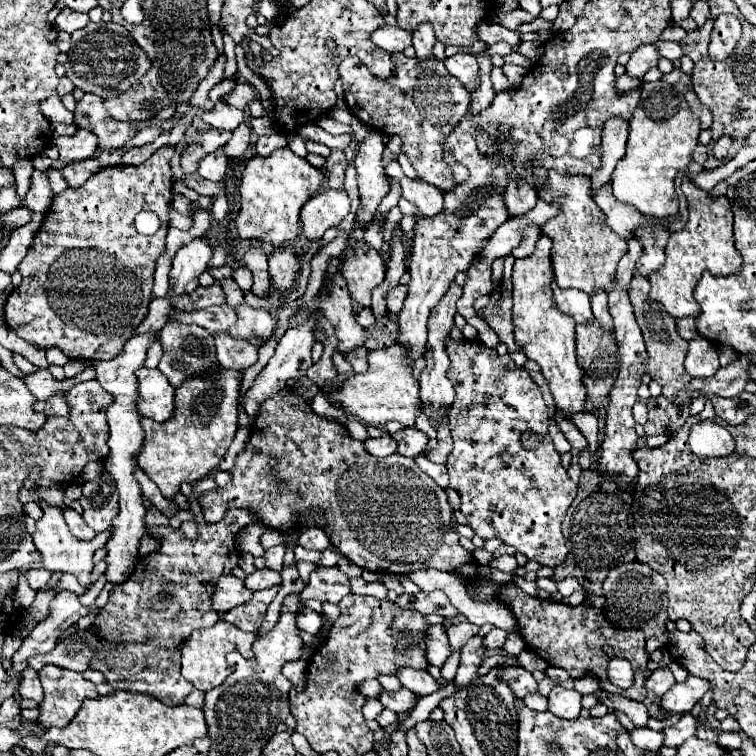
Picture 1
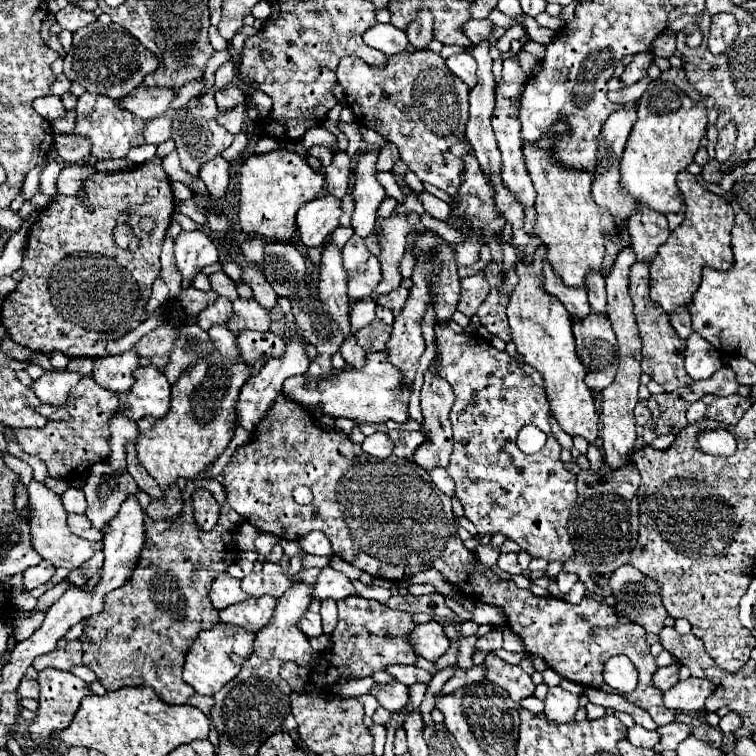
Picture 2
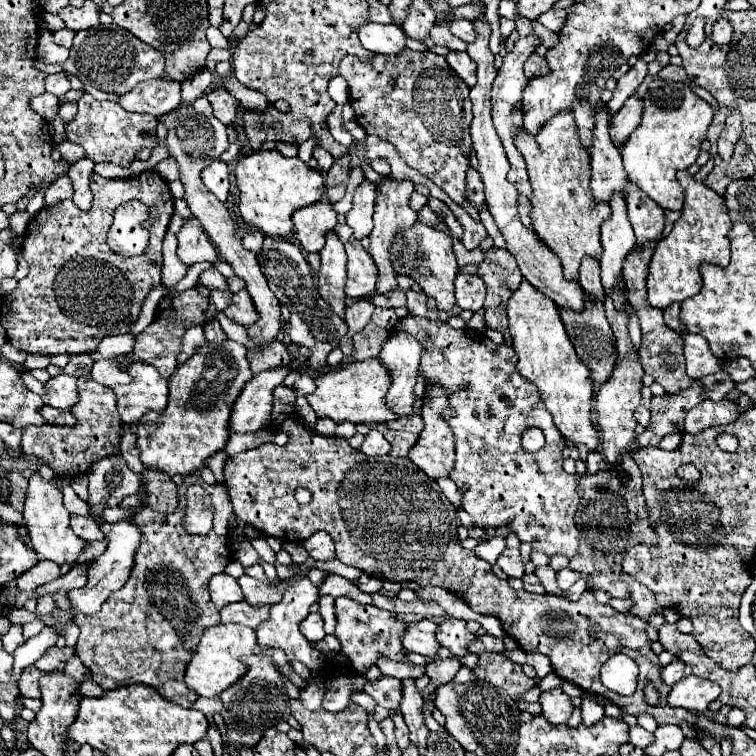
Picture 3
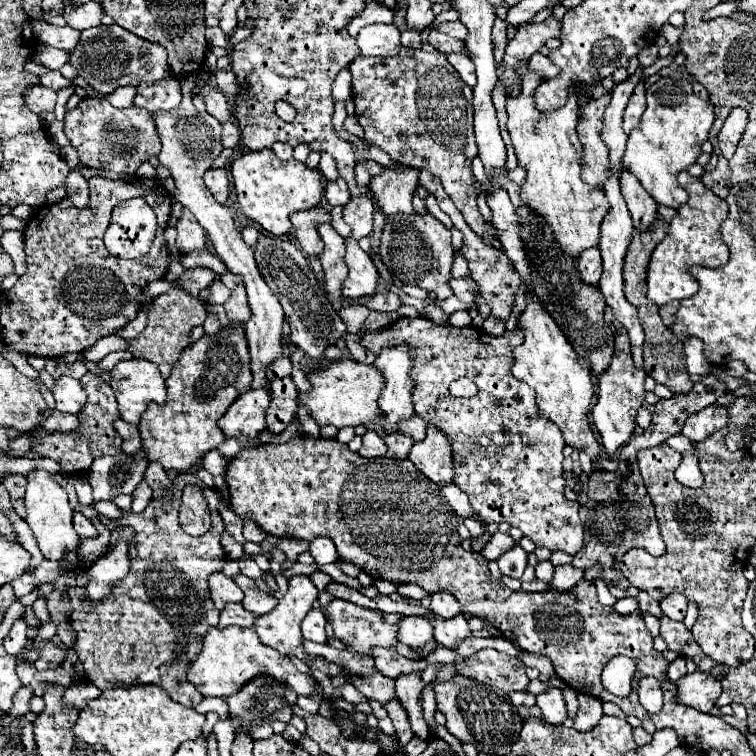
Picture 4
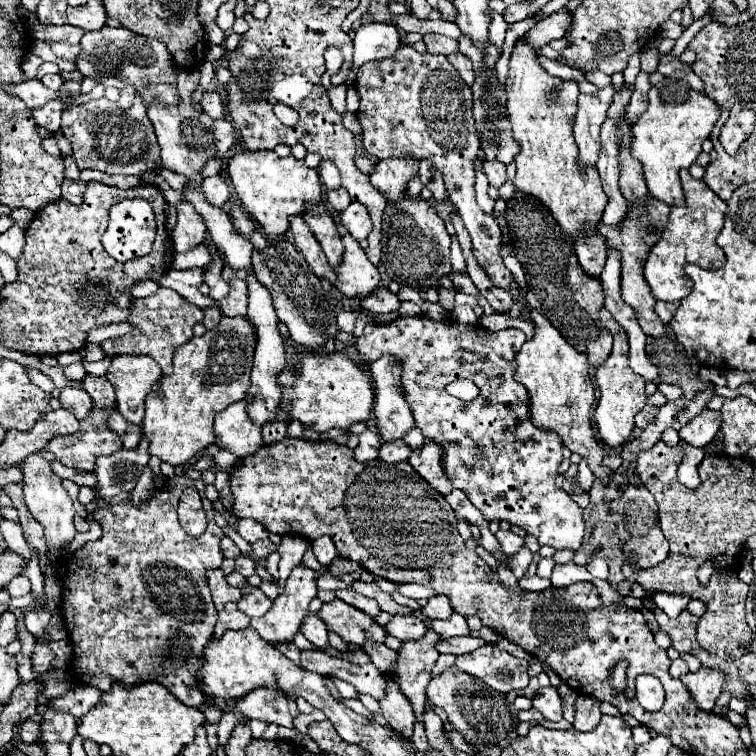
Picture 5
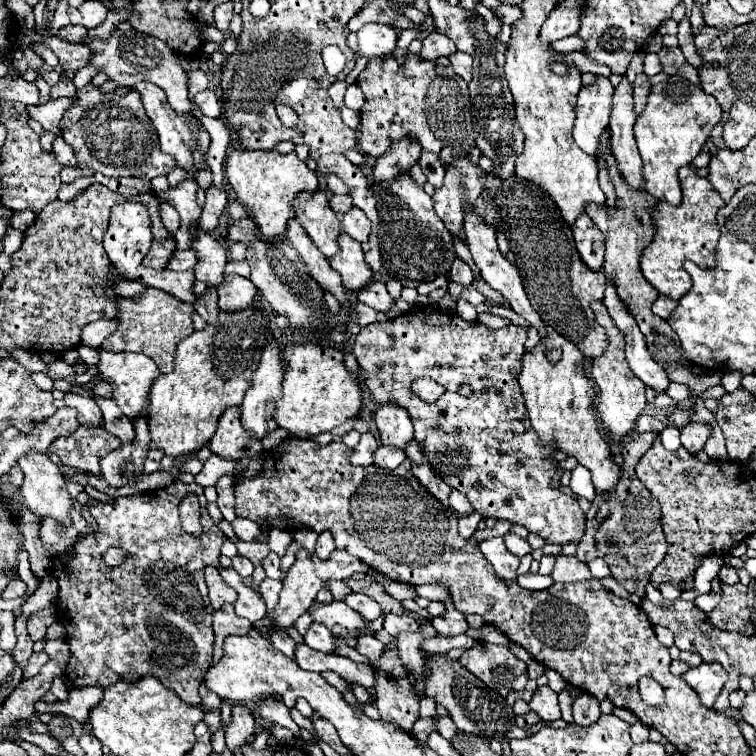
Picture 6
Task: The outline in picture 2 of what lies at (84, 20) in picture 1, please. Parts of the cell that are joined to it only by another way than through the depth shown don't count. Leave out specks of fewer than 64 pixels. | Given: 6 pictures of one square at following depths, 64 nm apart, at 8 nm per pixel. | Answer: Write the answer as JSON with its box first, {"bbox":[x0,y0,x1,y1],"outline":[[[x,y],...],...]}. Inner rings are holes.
{"bbox":[56,4,96,32],"outline":[[[68,4],[60,12],[56,12],[56,20],[62,28],[66,28],[70,32],[76,32],[78,28],[84,28],[84,26],[96,22],[96,16],[92,12],[86,12],[82,8],[76,8],[76,6]]]}

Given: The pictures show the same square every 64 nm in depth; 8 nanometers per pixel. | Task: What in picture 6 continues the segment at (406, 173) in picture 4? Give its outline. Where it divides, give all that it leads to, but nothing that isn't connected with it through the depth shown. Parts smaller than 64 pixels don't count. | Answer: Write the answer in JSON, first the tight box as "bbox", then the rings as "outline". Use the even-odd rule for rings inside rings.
{"bbox":[374,136,420,180],"outline":[[[408,136],[408,140],[400,140],[400,144],[392,144],[384,156],[378,156],[374,164],[374,180],[394,180],[398,172],[410,170],[410,166],[420,158],[420,144]]]}

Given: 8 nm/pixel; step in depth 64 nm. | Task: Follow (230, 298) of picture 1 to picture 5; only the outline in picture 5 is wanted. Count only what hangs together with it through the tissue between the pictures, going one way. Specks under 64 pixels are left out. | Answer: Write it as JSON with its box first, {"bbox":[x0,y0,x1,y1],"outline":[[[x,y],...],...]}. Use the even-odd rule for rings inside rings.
{"bbox":[156,268,212,308],"outline":[[[194,268],[194,270],[172,270],[166,272],[160,280],[156,280],[160,286],[164,288],[172,288],[174,292],[178,292],[184,300],[188,300],[190,304],[196,304],[198,308],[204,308],[212,304],[210,296],[202,296],[198,292],[198,286],[202,284],[202,268]]]}

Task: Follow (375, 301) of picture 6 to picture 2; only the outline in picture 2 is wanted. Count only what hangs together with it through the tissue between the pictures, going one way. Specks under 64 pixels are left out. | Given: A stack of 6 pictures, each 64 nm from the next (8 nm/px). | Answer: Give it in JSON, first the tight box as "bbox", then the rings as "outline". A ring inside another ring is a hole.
{"bbox":[376,286,408,310],"outline":[[[400,286],[400,288],[384,294],[384,296],[378,296],[376,302],[378,302],[380,306],[386,306],[386,308],[390,308],[390,310],[396,310],[396,308],[404,308],[406,300],[408,300],[408,290],[406,290],[404,286]]]}

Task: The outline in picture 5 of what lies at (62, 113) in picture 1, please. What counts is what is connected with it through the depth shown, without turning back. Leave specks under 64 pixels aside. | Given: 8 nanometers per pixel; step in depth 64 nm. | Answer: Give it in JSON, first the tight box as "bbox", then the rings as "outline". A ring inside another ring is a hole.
{"bbox":[6,80,56,108],"outline":[[[24,80],[24,82],[14,84],[14,86],[8,84],[6,92],[18,96],[28,108],[44,106],[46,102],[50,102],[50,100],[56,98],[56,92],[50,90],[50,88],[46,88],[46,86],[44,86],[42,82],[38,82],[38,80]]]}

